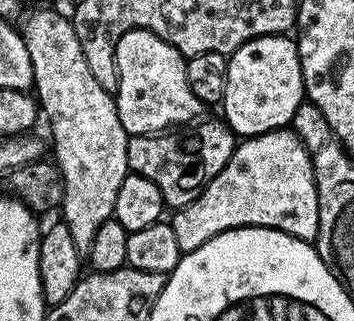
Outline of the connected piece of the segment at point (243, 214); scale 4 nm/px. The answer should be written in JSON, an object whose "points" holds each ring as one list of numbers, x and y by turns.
{"points":[[290,129,267,131,265,135,253,135,237,142,236,152,226,161,222,173,206,185,206,189,190,205,179,208,171,216,174,238,178,240,178,249,187,253,206,245,214,237,236,227,269,227,292,235,296,239,315,240,318,233,318,193,316,178,312,172,312,159,302,141]]}

